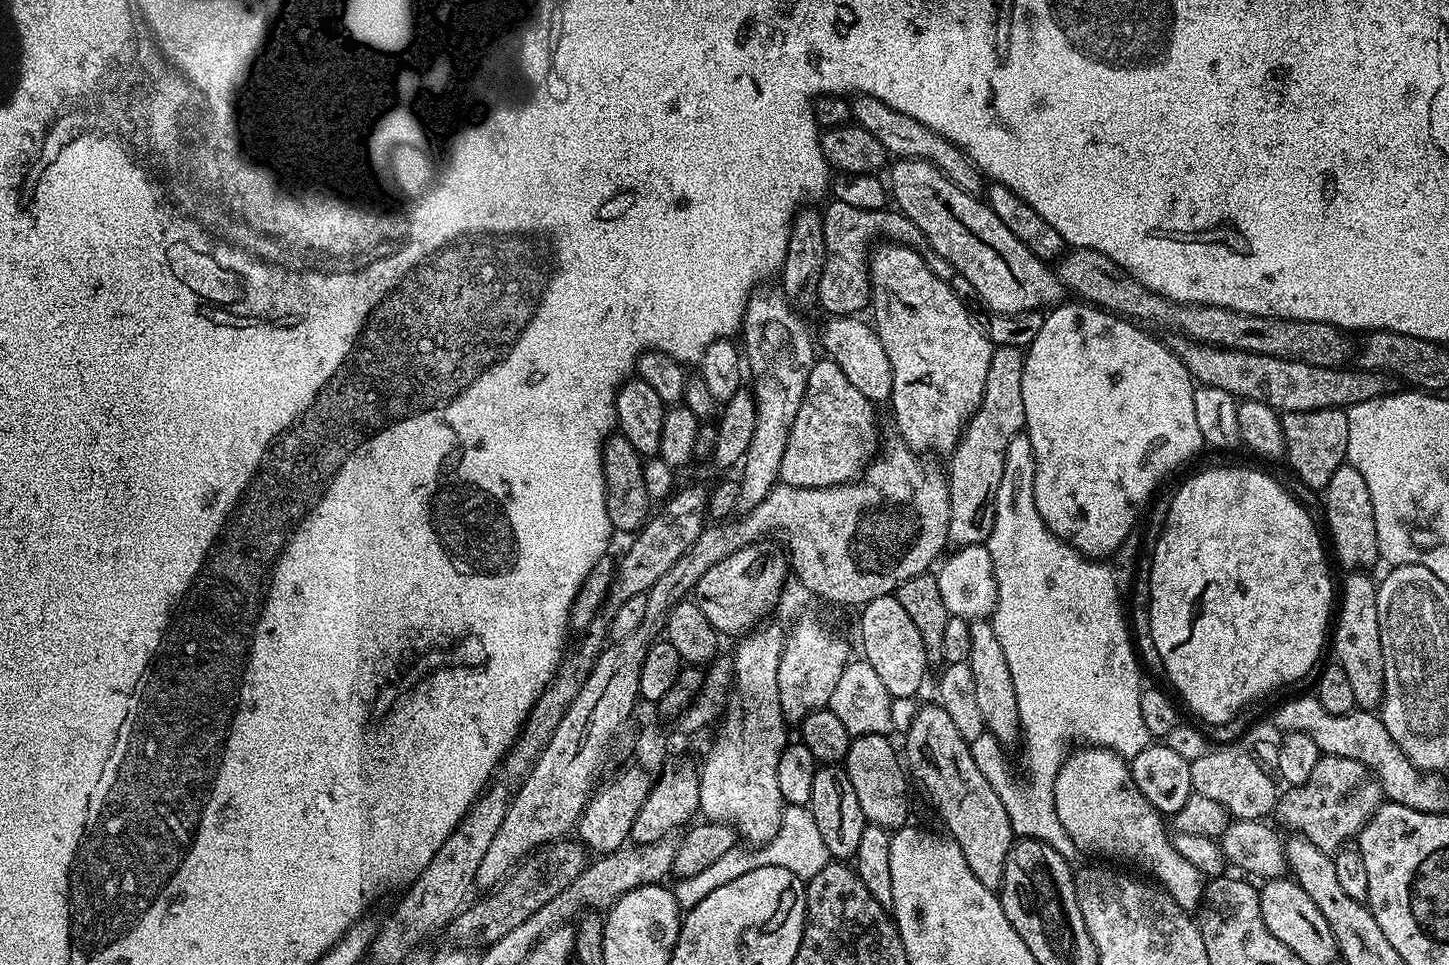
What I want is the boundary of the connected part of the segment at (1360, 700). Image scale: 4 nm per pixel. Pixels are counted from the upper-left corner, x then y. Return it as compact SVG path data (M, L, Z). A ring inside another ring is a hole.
M1352 570L1344 580L1344 589L1338 592L1338 611L1334 616L1334 627L1330 632L1330 648L1336 651L1335 663L1346 670L1350 687L1356 699L1356 708L1360 710L1376 710L1384 700L1384 663L1382 662L1382 634L1378 630L1378 587L1377 581L1368 577L1364 570Z

